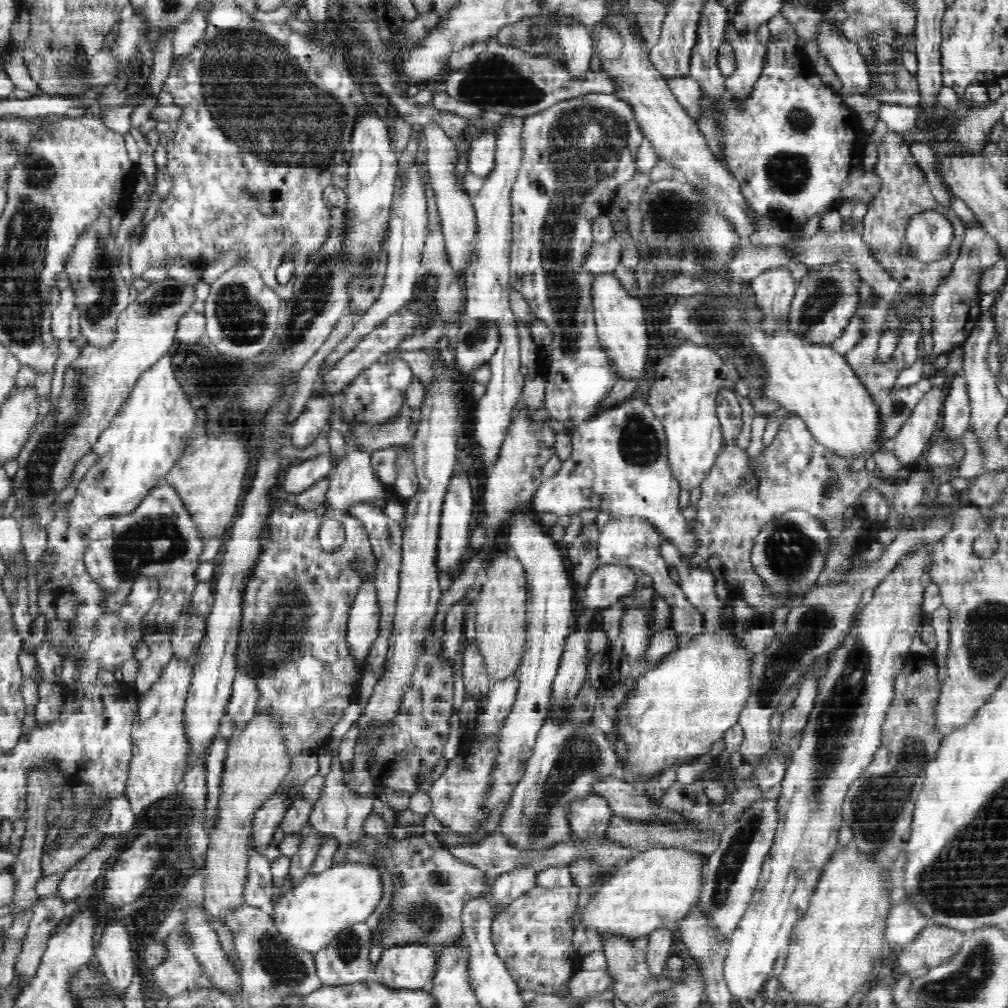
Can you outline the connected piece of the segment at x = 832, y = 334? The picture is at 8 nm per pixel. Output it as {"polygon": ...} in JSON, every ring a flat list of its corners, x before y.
{"polygon":[[851,262,818,265,795,286,786,329,810,343,829,345,842,336,844,328,857,311,860,276]]}

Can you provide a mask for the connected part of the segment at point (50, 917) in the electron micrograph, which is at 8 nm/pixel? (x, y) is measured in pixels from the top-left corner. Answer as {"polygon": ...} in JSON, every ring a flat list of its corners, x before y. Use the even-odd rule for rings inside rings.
{"polygon":[[56,894,39,899,30,920,29,930,23,940,22,951,17,957,16,974,26,975,28,981,34,977,42,954,46,951,48,940,60,929,64,914,65,906,59,902]]}

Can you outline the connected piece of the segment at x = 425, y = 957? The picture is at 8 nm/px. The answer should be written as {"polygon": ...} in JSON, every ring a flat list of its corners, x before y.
{"polygon":[[422,944,398,945,392,948,384,949,382,958,374,966,376,979,394,989,422,989,426,982,433,980,436,970,436,954,433,949]]}

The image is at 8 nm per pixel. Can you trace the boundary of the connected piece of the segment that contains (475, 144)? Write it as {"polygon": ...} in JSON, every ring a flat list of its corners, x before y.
{"polygon":[[484,133,471,142,469,152,469,170,472,174,484,178,484,182,495,171,497,153,497,135]]}

